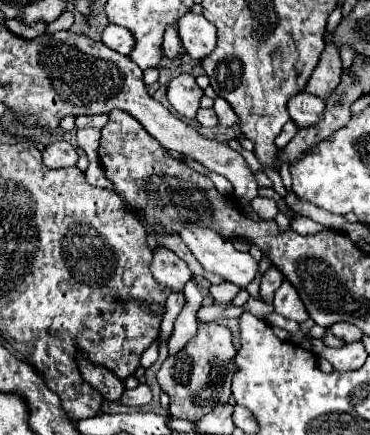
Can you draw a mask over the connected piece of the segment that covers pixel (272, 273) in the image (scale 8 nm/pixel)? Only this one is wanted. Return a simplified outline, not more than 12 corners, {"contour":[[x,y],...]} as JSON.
{"contour":[[274,265],[261,277],[261,295],[265,303],[283,283],[283,273]]}

